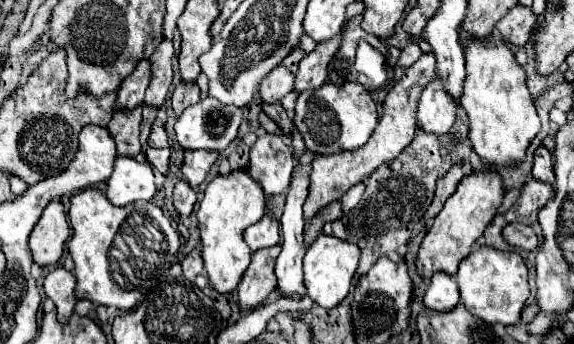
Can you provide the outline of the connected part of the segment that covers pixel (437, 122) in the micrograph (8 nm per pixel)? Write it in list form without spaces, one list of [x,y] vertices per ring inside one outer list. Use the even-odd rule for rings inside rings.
[[[435,79],[425,87],[417,103],[415,109],[417,129],[431,133],[435,137],[447,135],[455,123],[455,113],[457,113],[457,105],[443,91],[441,81]]]

